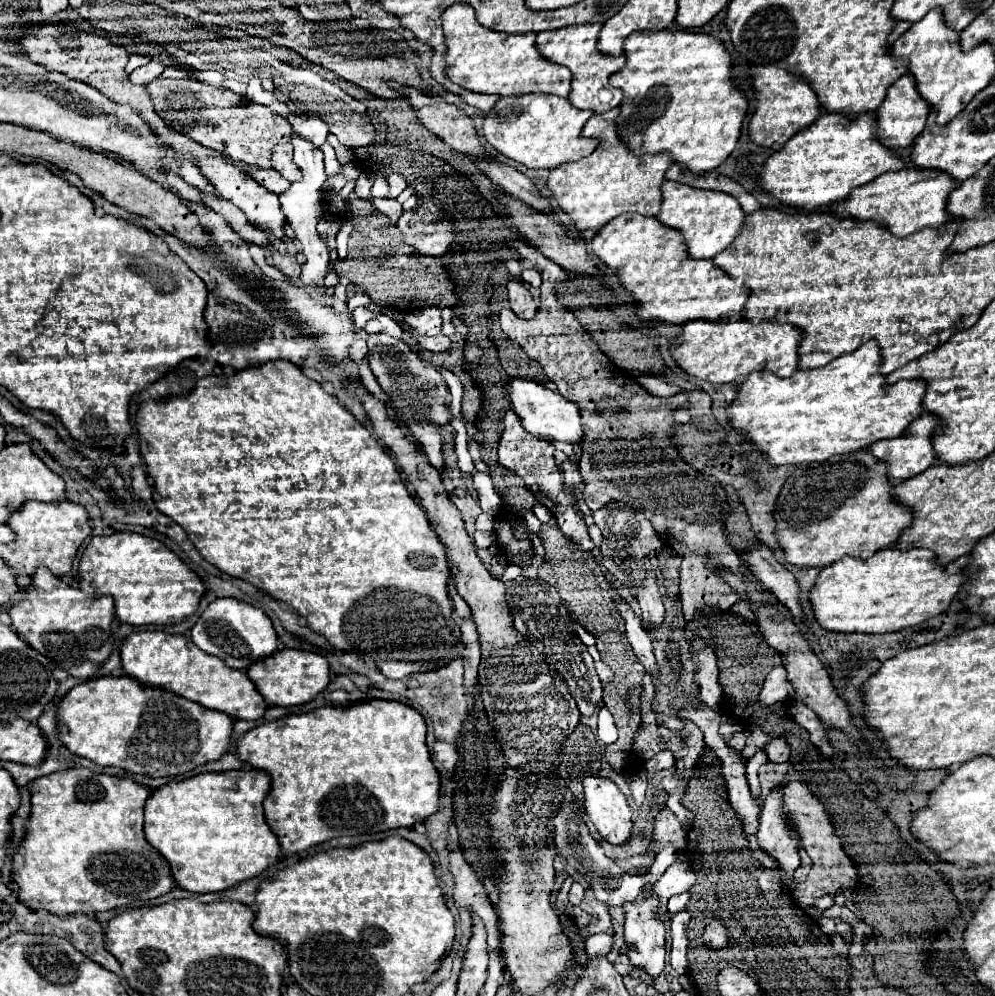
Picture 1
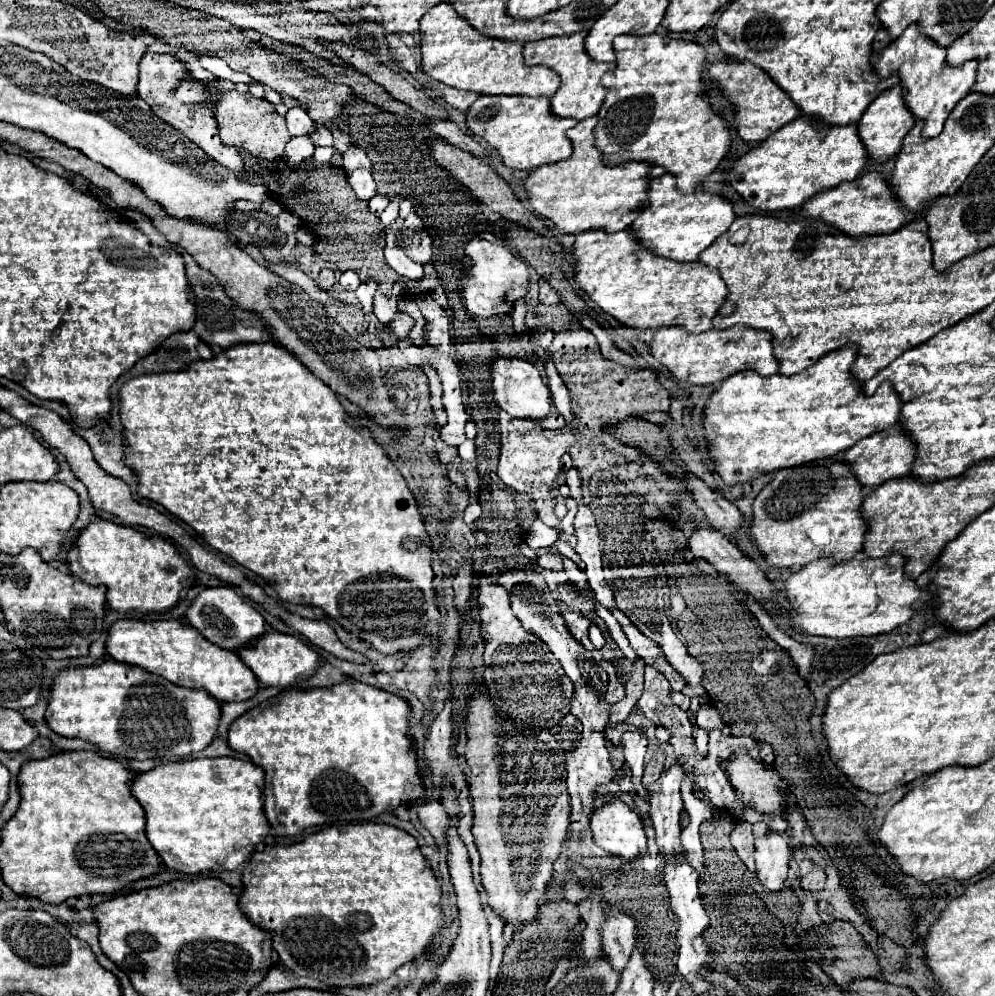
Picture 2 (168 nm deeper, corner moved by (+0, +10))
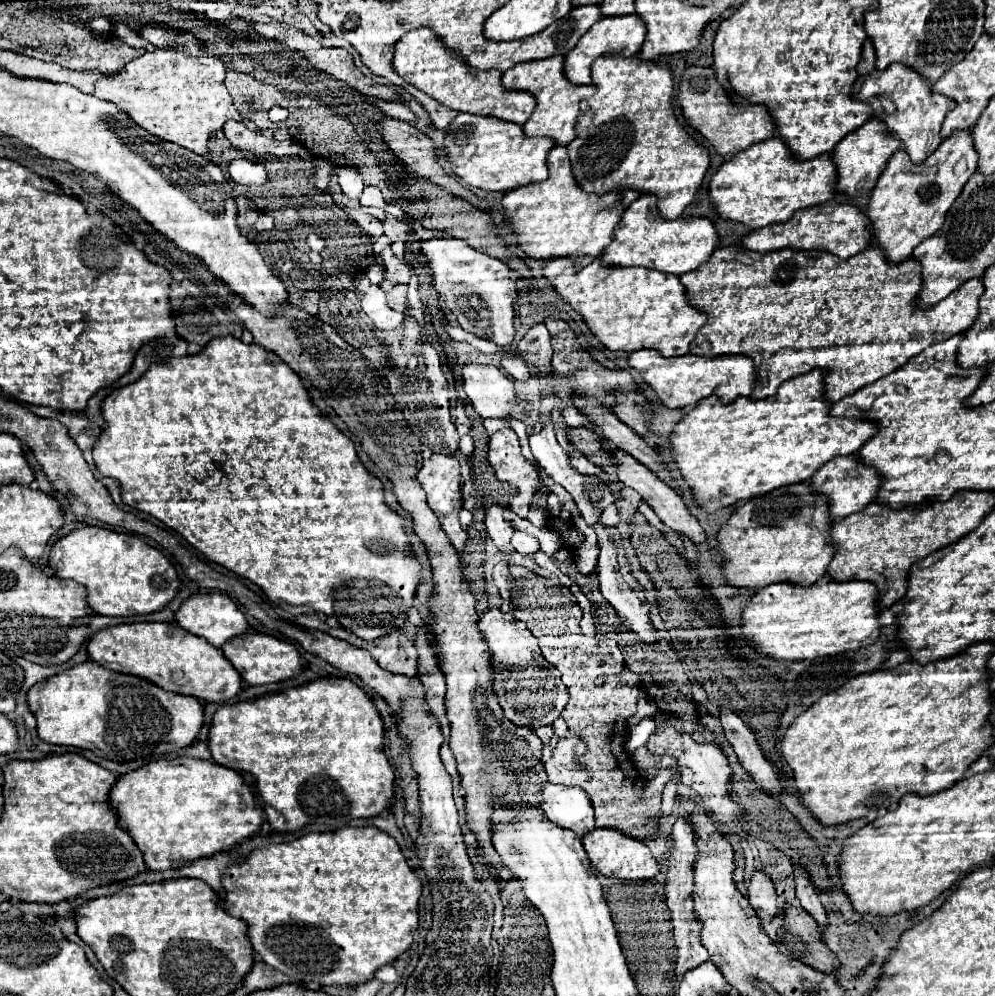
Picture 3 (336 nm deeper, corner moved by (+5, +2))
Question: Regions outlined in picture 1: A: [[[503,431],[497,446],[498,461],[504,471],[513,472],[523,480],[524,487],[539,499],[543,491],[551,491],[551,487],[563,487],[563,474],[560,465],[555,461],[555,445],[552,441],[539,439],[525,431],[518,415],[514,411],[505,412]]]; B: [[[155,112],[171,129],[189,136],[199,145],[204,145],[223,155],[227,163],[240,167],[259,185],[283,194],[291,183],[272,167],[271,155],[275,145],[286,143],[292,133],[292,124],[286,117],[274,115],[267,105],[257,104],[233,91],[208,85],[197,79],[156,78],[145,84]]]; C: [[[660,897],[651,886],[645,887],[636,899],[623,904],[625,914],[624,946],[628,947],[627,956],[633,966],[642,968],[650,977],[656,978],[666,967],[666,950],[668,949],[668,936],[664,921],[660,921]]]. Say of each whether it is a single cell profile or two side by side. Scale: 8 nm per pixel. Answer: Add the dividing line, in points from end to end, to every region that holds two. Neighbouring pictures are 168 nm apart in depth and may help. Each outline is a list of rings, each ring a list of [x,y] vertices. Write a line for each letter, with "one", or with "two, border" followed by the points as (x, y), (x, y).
A: one
B: two, border (223, 155), (227, 154), (237, 161), (248, 165), (271, 166)
C: one

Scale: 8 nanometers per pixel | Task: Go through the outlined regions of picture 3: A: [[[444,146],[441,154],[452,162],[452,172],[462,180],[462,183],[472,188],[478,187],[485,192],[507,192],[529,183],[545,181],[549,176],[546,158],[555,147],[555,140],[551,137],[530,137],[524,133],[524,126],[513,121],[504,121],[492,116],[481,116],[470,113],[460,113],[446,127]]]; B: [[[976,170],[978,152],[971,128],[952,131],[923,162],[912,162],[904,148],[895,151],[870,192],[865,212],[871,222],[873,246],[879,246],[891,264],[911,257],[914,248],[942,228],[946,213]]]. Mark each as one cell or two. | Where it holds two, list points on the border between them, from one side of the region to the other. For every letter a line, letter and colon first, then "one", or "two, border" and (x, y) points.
A: one
B: one

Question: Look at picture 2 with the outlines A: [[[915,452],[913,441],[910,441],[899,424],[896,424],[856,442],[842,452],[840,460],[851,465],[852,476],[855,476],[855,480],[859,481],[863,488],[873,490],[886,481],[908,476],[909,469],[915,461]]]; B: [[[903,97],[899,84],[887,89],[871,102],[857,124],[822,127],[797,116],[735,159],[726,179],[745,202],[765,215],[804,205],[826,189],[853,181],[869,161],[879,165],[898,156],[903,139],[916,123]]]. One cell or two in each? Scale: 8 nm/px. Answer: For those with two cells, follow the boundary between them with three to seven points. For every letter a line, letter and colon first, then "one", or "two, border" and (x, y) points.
A: one
B: two, border (856, 124), (856, 132), (866, 150), (866, 156), (870, 160)

